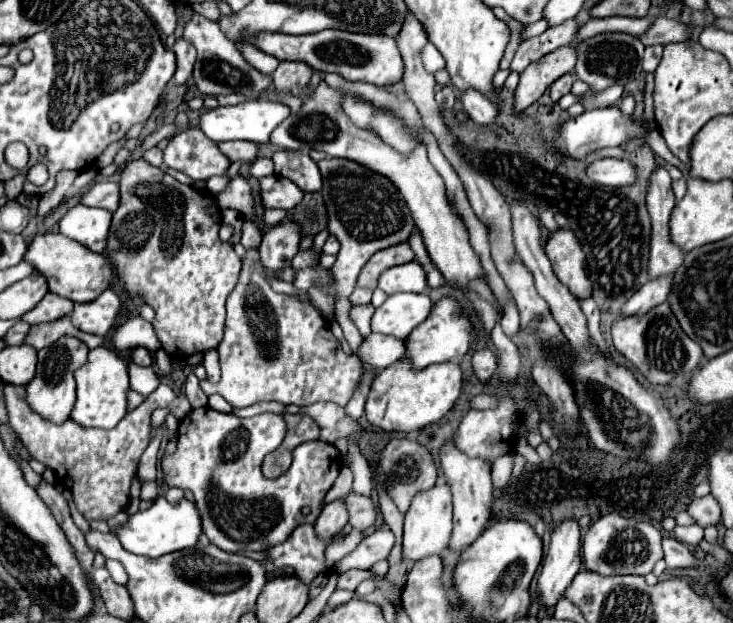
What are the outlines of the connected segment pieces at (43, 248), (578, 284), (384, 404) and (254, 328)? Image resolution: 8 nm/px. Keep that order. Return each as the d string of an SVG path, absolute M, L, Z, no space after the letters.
M38 234L30 242L24 260L38 270L46 282L48 290L64 296L72 302L88 302L94 300L100 292L104 292L114 282L114 268L108 264L104 254L94 254L82 244L62 236L62 234Z
M558 228L546 240L544 252L552 262L552 270L558 280L578 298L590 296L590 278L586 270L586 258L574 232Z
M398 360L374 378L366 400L366 418L372 426L384 432L418 432L424 426L438 422L454 406L460 390L462 370L456 362L444 362L416 370L410 362Z
M248 250L246 260L242 262L242 274L228 296L226 302L226 328L224 328L224 340L218 346L218 358L220 358L220 370L222 378L218 383L200 383L200 388L210 394L224 396L232 406L246 408L256 402L280 402L280 404L296 404L296 406L308 406L314 402L334 402L338 406L346 406L352 394L356 392L364 366L356 356L348 356L342 352L340 342L330 332L330 322L324 320L324 316L310 304L300 302L294 296L276 294L268 280L262 276L264 266L260 264L260 256L254 250Z

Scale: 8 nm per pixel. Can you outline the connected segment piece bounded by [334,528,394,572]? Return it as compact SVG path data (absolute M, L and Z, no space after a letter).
M380 528L368 534L348 556L334 564L336 572L346 572L350 568L368 570L378 560L386 560L394 546L394 534L390 528Z

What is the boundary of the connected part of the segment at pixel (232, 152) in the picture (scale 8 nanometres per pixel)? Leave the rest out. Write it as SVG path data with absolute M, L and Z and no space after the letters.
M248 140L246 142L222 142L218 144L218 148L230 156L232 162L252 162L256 160L258 156L258 144L250 144Z

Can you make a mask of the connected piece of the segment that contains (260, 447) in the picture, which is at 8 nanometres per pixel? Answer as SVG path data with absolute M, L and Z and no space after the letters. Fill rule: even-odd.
M206 406L206 408L194 408L190 414L186 414L180 420L176 452L164 454L162 458L164 482L168 484L168 488L182 488L192 492L194 504L200 512L202 532L210 538L214 546L226 552L236 552L236 550L258 552L284 542L294 532L294 528L306 522L314 524L316 518L320 516L326 492L332 488L340 472L342 456L328 442L322 440L306 442L292 450L292 466L288 468L288 472L276 480L268 480L260 472L262 460L268 452L274 452L282 440L284 440L284 420L282 416L270 412L252 418L238 418L234 414L224 414ZM302 506L308 506L312 512L308 516L302 516L300 512Z

